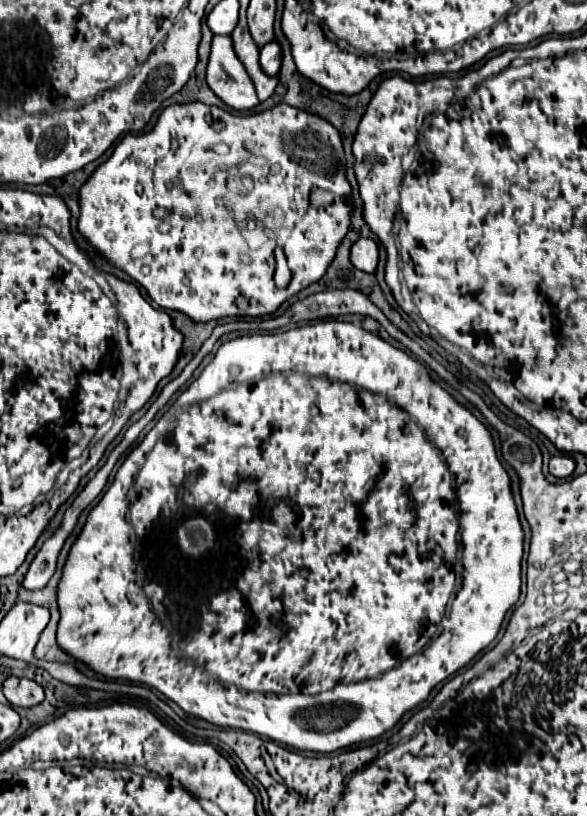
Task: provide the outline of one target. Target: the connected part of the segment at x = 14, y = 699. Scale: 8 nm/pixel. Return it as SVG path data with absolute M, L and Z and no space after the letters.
M8 677L4 681L4 695L16 707L34 707L44 701L44 689L28 677Z

